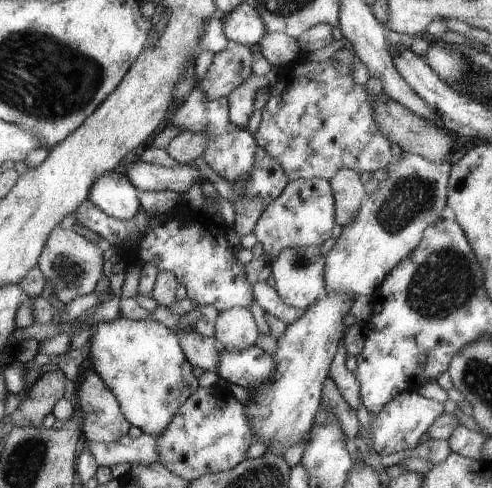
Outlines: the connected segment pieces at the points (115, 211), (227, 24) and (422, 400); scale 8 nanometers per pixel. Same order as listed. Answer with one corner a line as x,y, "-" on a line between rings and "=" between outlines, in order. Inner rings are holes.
112,170
97,178
87,199
112,218
128,220
142,209
137,192
126,175
=
246,1
228,14
218,10
215,16
221,21
224,34
229,42
254,46
266,34
264,21
258,11
=
417,391
397,394
375,417
371,415
372,446
382,457
414,448
420,438
429,432
432,423
444,412
444,403
423,397

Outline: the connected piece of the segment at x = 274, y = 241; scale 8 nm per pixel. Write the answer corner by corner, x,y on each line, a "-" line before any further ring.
294,179
280,197
262,211
252,233
263,246
270,263
277,260
284,249
320,247
332,236
336,224
336,199
331,184
326,179

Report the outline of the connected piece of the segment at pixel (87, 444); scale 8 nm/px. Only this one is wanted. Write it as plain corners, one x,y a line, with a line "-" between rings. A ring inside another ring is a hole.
142,433
138,438
126,434
109,443
84,441
83,448
95,458
98,466
116,466
118,463
143,464
159,462
155,436

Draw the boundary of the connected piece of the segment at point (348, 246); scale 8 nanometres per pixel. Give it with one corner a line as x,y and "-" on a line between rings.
394,155
388,178
362,203
354,222
344,226
332,250
325,258
325,293
366,294
380,288
390,269
408,257
421,241
425,228
440,217
448,202
449,160
437,162
420,155

